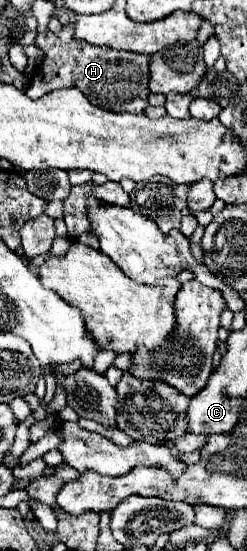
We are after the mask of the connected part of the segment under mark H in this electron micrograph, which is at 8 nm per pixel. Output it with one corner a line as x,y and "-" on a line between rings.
71,26
61,28
57,34
53,32
37,34
35,46
43,50
45,60
39,72
31,78
31,84
27,86
27,96
41,98
55,88
77,86
91,100
91,104
103,110
141,114
147,108
147,96
149,96
147,80
149,80
151,56
111,50
103,46
91,46
87,42
73,40
71,34
73,34

